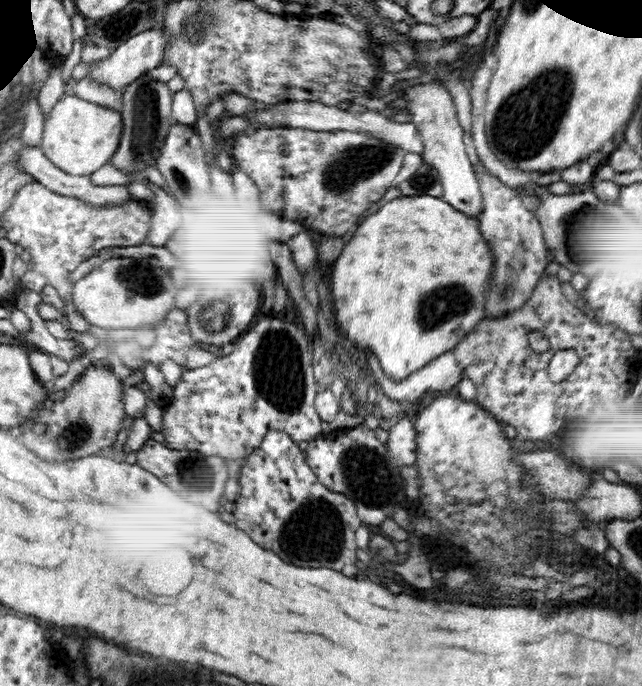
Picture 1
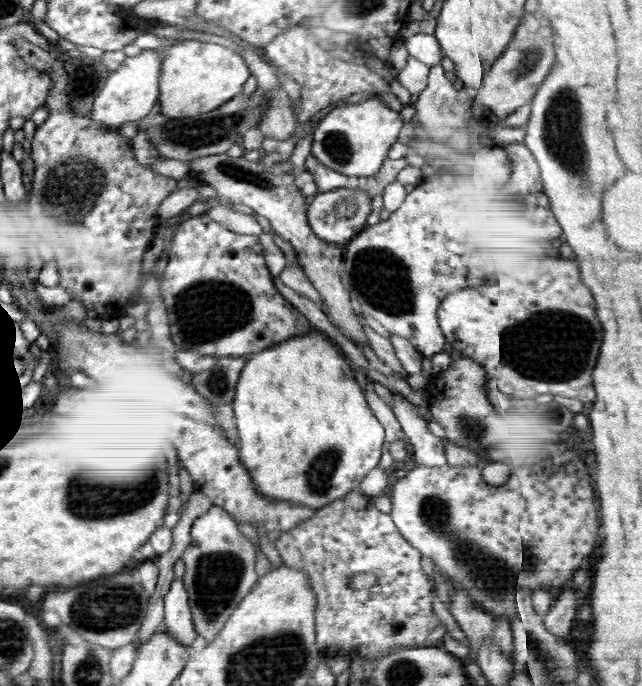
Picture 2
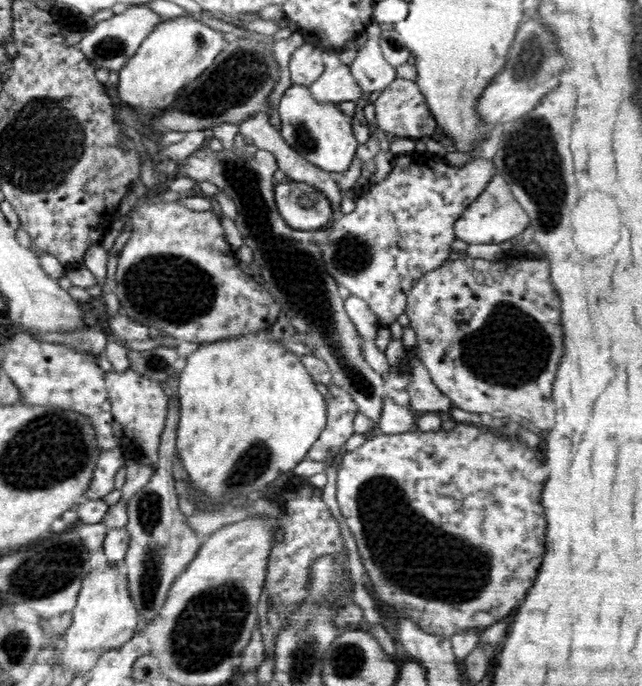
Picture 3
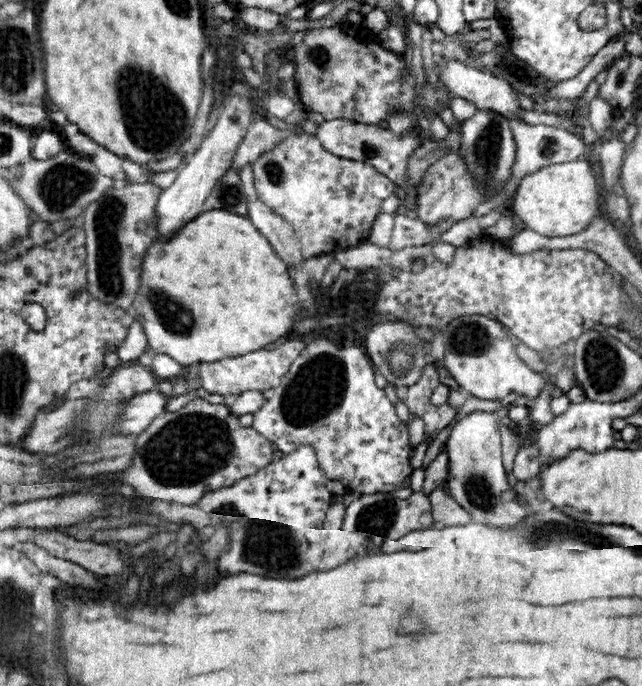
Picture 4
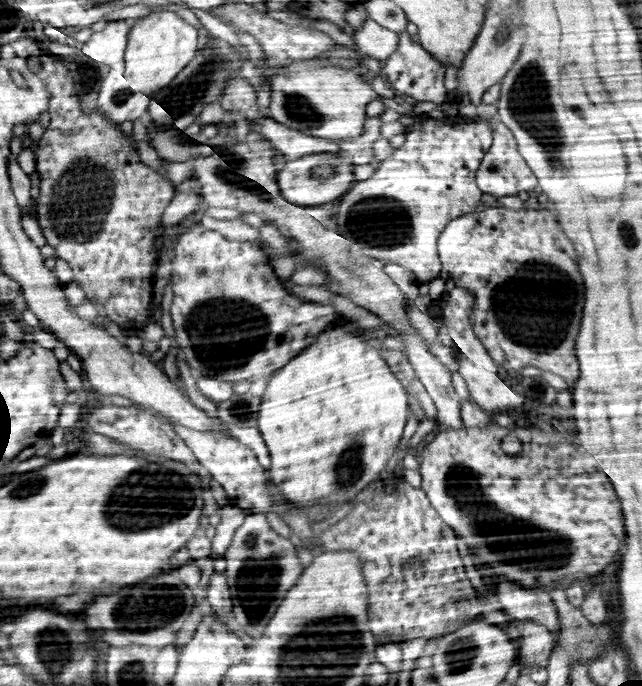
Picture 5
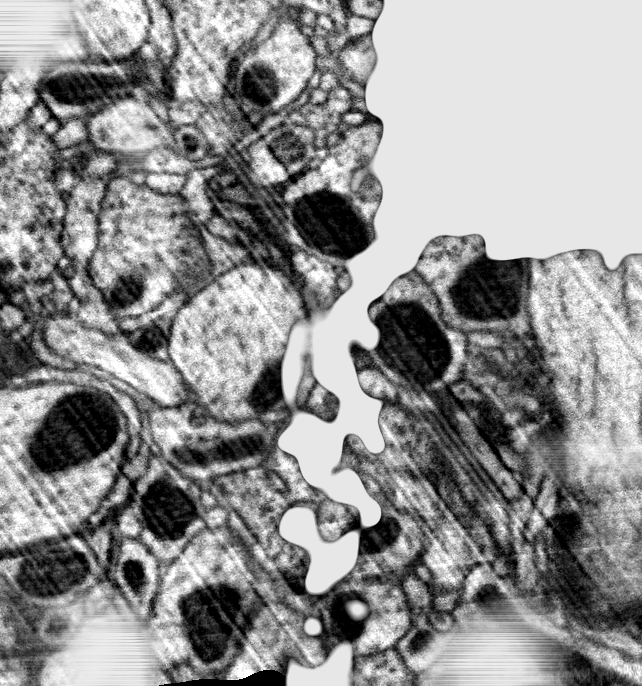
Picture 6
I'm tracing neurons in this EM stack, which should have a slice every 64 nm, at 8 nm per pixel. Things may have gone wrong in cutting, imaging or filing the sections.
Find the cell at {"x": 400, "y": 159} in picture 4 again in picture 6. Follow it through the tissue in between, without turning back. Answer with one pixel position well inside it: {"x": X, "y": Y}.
{"x": 82, "y": 230}

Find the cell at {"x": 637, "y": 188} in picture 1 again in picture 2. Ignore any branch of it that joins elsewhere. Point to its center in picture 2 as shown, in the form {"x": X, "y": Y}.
{"x": 178, "y": 622}

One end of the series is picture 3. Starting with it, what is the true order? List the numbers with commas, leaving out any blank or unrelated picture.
3, 5, 2, 1, 6, 4

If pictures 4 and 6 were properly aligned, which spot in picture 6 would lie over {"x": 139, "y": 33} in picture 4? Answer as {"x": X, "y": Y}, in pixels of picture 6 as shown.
{"x": 4, "y": 450}

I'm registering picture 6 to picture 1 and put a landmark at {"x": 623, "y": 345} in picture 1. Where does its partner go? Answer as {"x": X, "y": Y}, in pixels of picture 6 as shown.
{"x": 278, "y": 572}

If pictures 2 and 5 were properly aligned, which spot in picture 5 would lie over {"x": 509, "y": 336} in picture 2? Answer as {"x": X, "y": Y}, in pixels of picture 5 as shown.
{"x": 499, "y": 293}

